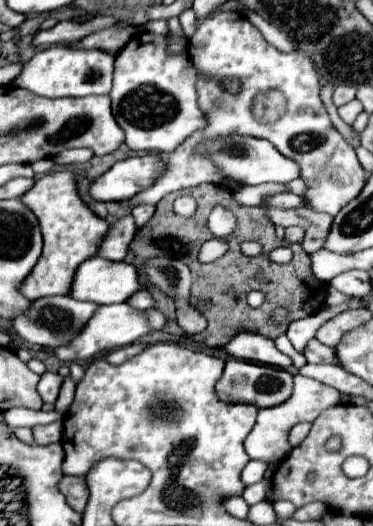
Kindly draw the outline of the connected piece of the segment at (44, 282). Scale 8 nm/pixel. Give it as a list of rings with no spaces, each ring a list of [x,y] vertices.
[[[69,171],[47,173],[35,181],[35,185],[21,195],[21,203],[27,205],[39,219],[43,233],[43,253],[25,281],[19,285],[21,295],[29,301],[49,295],[67,295],[77,265],[97,253],[99,241],[107,233],[109,225],[95,217],[75,191],[75,177]]]

